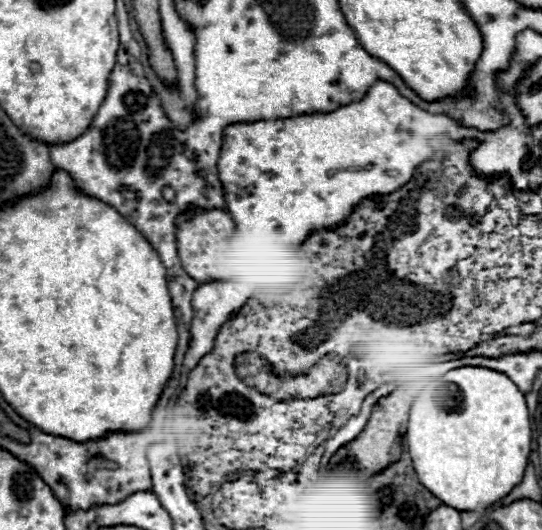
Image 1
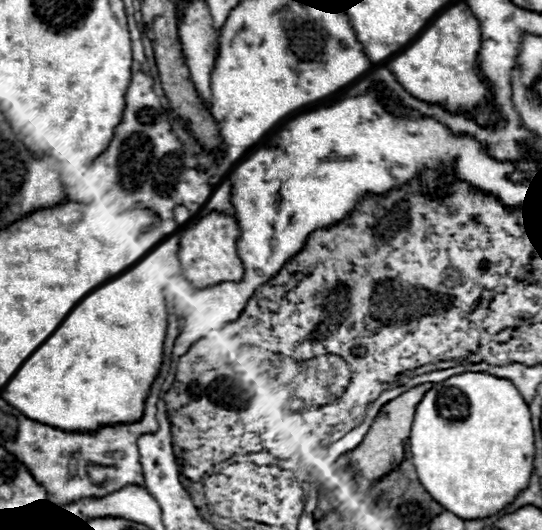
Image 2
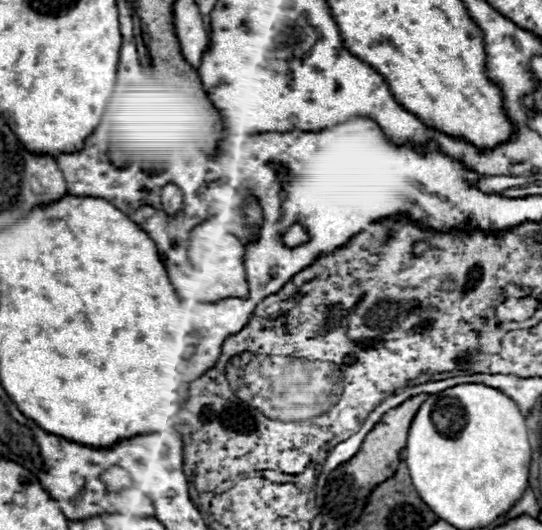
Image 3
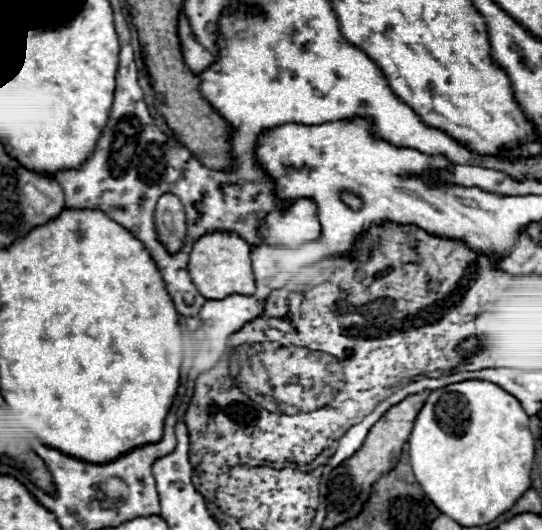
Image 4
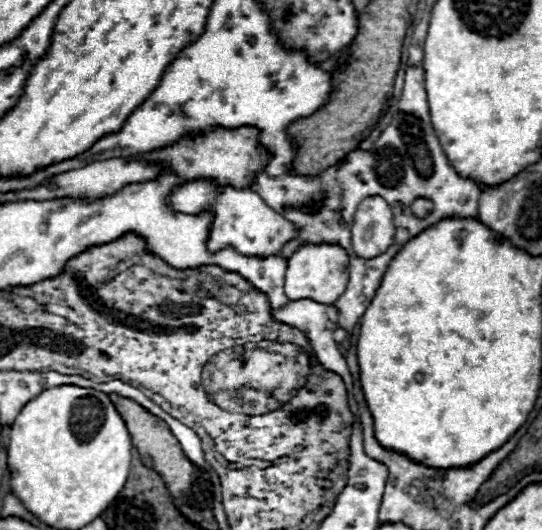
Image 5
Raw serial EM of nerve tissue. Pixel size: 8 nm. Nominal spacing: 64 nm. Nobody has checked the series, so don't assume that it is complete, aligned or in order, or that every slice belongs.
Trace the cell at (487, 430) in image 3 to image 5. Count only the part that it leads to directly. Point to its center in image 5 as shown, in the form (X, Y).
(69, 454)

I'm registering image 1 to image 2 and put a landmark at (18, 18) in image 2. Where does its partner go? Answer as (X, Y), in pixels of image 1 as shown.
(7, 4)

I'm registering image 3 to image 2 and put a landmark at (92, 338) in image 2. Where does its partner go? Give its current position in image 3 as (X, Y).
(106, 345)

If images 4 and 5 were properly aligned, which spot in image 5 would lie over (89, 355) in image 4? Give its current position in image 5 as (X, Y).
(452, 355)

